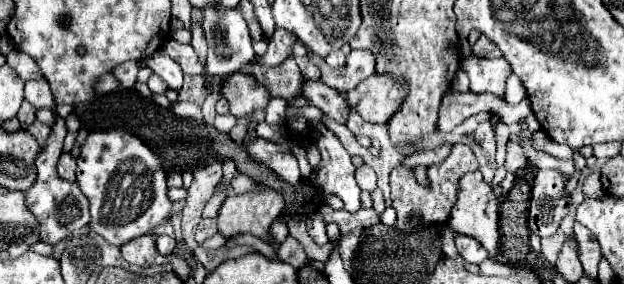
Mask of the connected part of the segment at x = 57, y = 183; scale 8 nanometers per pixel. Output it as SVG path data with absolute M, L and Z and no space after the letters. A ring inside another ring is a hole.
M57 118L53 130L51 130L51 138L47 142L47 146L43 148L43 152L37 156L37 182L25 192L27 196L27 204L31 208L31 212L37 216L39 220L39 230L41 230L41 240L47 244L55 244L61 242L63 238L67 238L73 230L85 228L89 224L89 200L87 196L79 190L77 182L65 182L57 176L57 162L61 155L61 146L63 146L63 138L67 134L67 126L63 118Z

